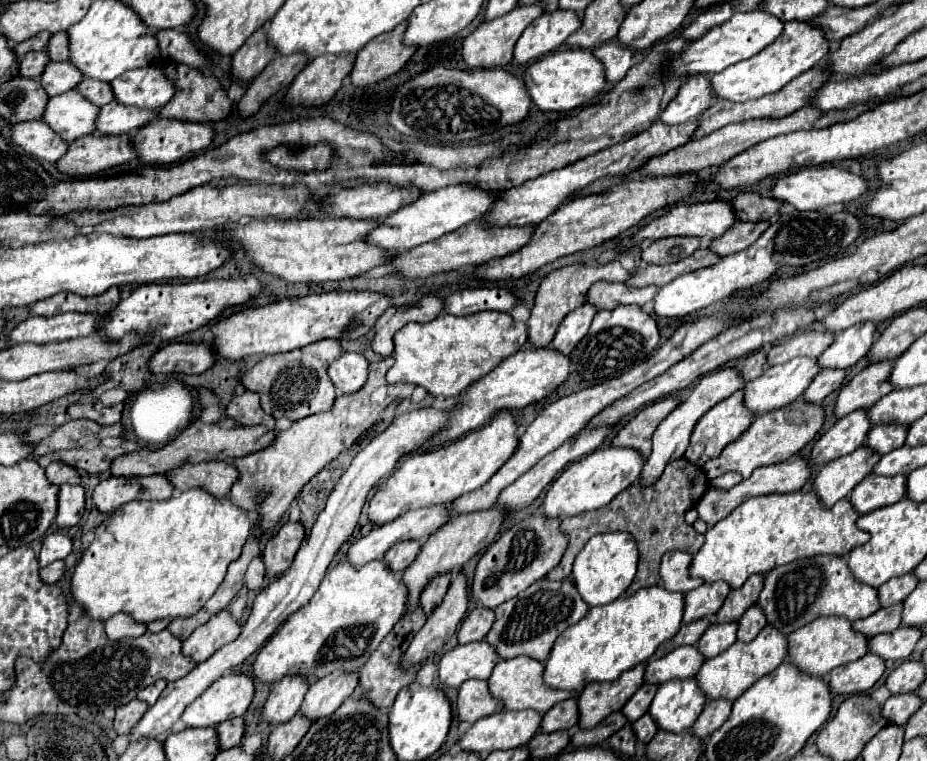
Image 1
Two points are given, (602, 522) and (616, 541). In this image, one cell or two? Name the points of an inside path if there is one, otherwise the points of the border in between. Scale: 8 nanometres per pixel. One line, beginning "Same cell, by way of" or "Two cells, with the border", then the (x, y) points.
Two cells, with the border (570, 577), (576, 556), (592, 536), (608, 532), (627, 532), (629, 537), (636, 541), (639, 558), (636, 575), (625, 591), (624, 596)

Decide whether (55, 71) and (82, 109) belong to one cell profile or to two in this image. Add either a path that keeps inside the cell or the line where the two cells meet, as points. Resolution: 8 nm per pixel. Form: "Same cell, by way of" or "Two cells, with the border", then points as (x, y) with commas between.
Two cells, with the border (49, 97), (59, 96), (60, 94), (64, 94), (64, 92), (68, 92), (68, 90), (76, 89)

